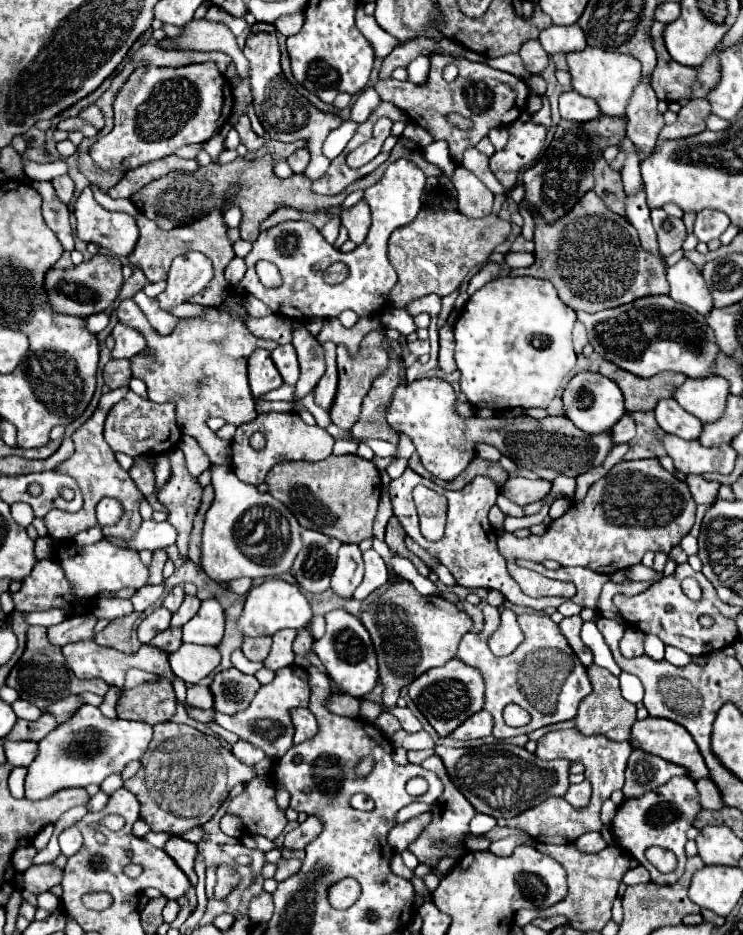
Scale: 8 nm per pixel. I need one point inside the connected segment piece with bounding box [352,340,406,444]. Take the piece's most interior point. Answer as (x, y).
(372, 424)

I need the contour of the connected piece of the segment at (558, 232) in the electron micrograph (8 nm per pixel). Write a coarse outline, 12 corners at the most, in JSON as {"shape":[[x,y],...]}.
{"shape":[[594,190],[534,216],[536,262],[594,314],[668,294],[666,266]]}

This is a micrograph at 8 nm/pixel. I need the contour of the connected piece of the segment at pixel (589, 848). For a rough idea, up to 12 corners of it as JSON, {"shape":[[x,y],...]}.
{"shape":[[600,832],[584,834],[574,846],[584,852],[600,852],[608,846]]}

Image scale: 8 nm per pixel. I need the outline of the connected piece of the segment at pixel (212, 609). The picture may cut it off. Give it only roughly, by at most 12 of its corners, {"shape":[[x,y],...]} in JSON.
{"shape":[[204,600],[182,628],[184,642],[218,646],[224,610]]}

